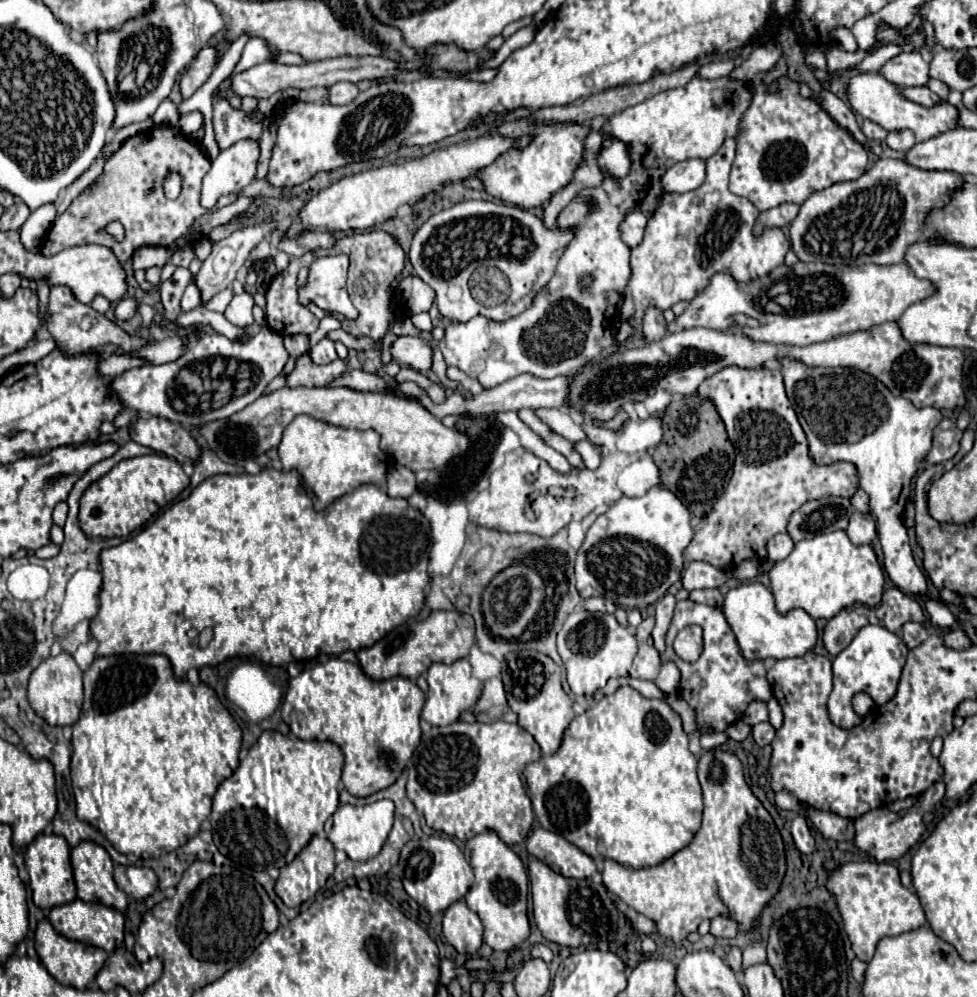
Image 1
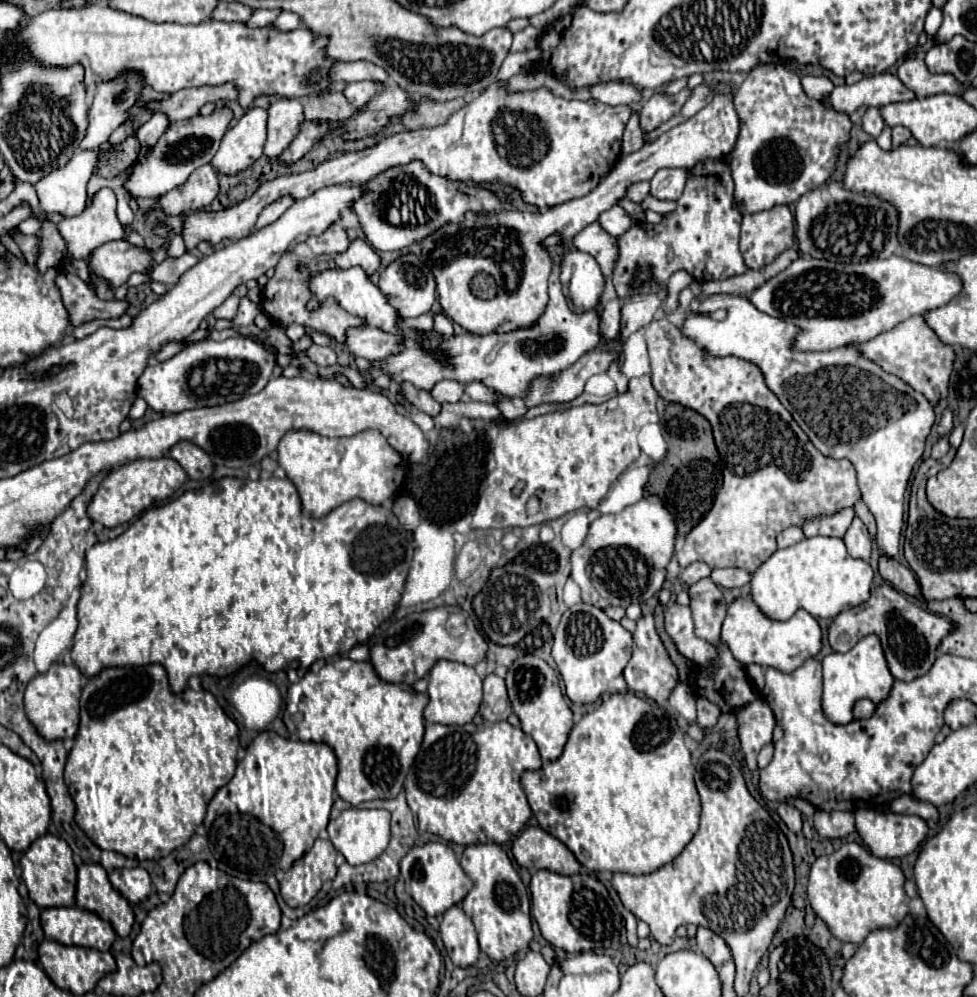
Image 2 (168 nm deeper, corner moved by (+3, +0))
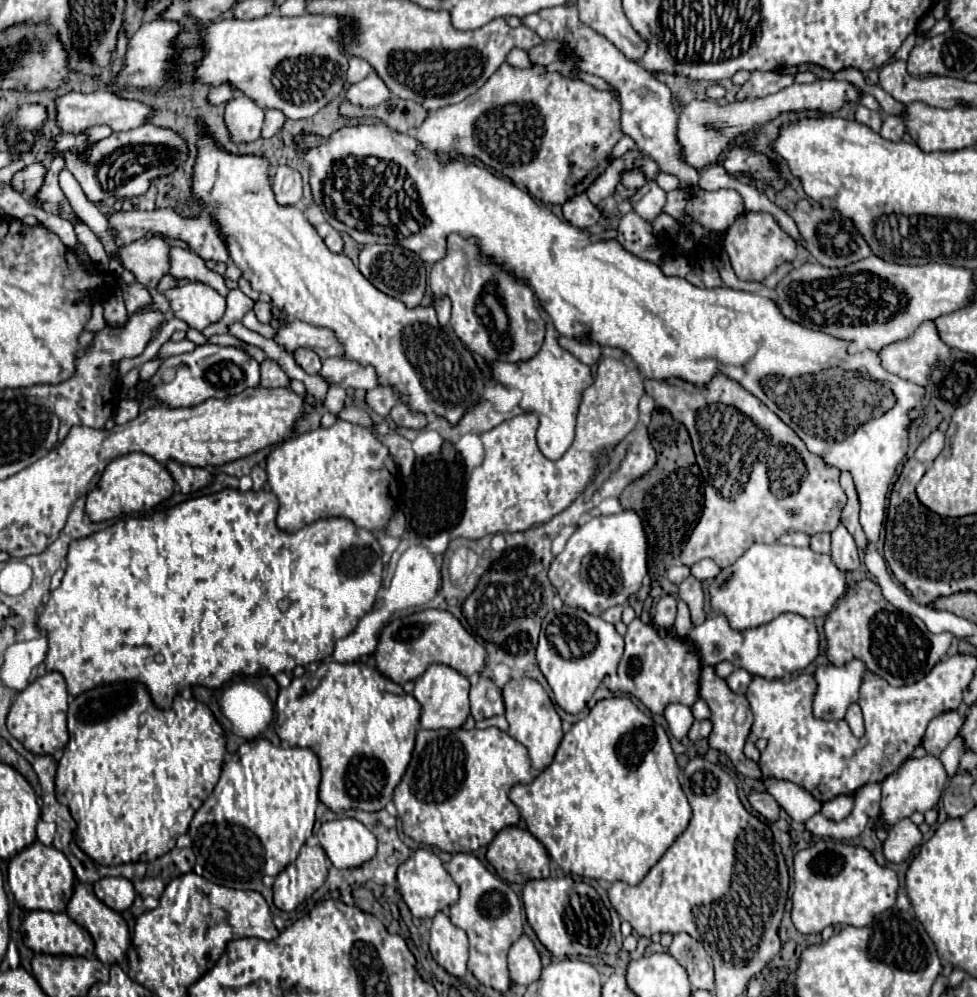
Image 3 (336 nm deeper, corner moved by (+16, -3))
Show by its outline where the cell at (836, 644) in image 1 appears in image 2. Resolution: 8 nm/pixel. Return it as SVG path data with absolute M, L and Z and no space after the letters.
M883 583L871 589L871 597L865 603L849 611L843 611L835 617L835 621L829 627L829 645L837 653L847 653L863 637L877 635L883 645L885 655L889 655L887 665L889 665L893 679L913 681L925 675L933 667L941 639L947 637L953 629L955 627L947 617L927 611L917 601L893 589L889 583Z

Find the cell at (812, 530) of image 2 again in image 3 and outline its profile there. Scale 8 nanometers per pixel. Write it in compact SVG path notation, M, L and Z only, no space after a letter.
M820 532L820 534L810 536L810 548L812 548L814 552L828 554L828 552L830 552L830 534L828 534L828 532Z

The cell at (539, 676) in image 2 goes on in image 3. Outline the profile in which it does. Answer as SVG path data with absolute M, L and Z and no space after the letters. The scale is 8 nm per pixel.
M522 676L522 678L512 678L510 682L506 682L506 686L502 688L502 696L504 696L504 706L506 706L506 720L510 724L508 734L528 748L532 768L538 772L544 770L552 762L554 752L564 734L560 716L556 714L548 692L542 688L538 680Z

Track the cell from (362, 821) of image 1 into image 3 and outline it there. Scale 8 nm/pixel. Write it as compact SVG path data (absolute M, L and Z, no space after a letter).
M356 818L324 822L318 840L336 868L356 868L376 854L376 836Z

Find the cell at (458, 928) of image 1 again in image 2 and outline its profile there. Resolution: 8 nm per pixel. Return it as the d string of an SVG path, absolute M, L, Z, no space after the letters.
M453 905L443 915L439 933L453 965L457 967L475 965L479 957L477 931L459 905Z

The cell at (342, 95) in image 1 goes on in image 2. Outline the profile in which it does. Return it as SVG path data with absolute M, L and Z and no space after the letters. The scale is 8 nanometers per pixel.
M359 81L359 83L347 83L343 93L349 99L349 103L357 109L365 107L375 95L379 95L385 89L385 83L379 81Z

